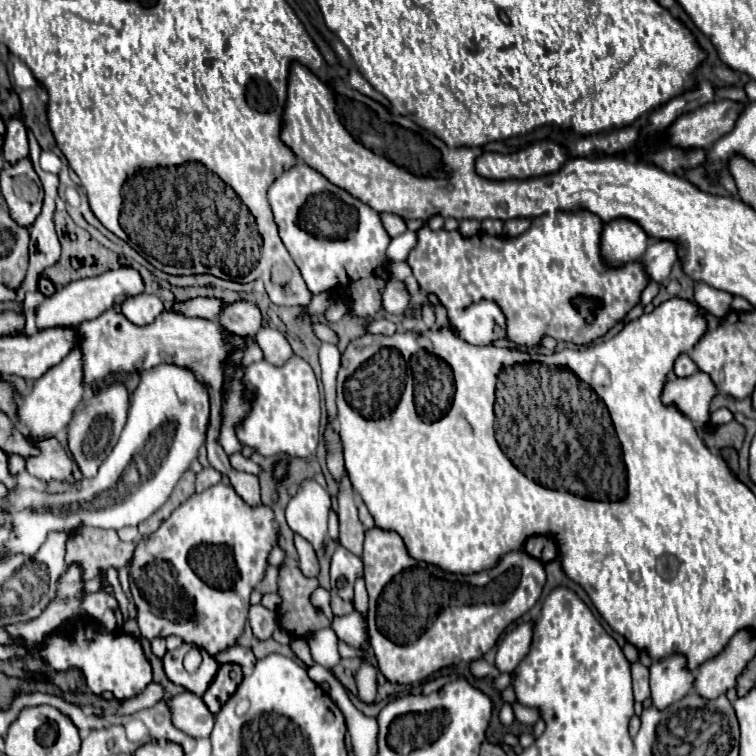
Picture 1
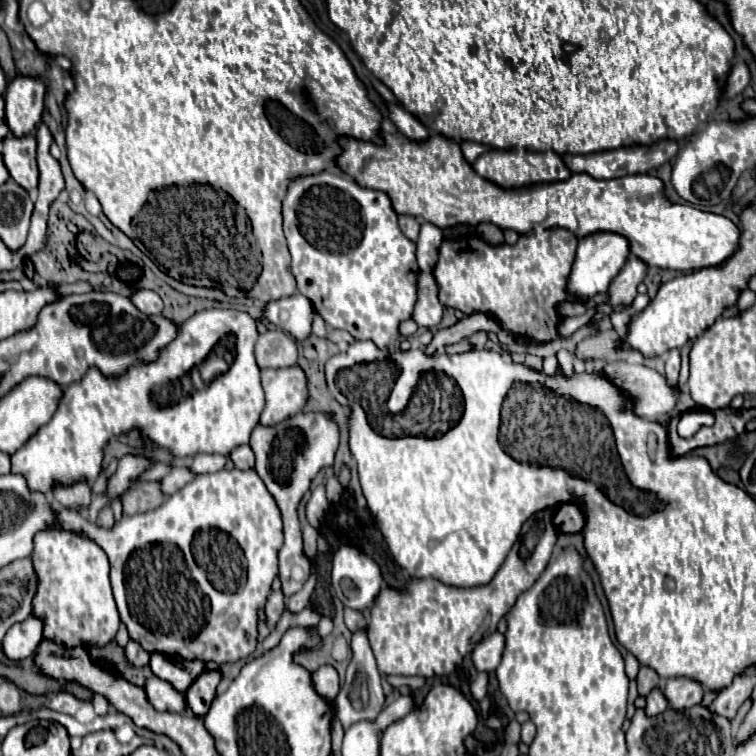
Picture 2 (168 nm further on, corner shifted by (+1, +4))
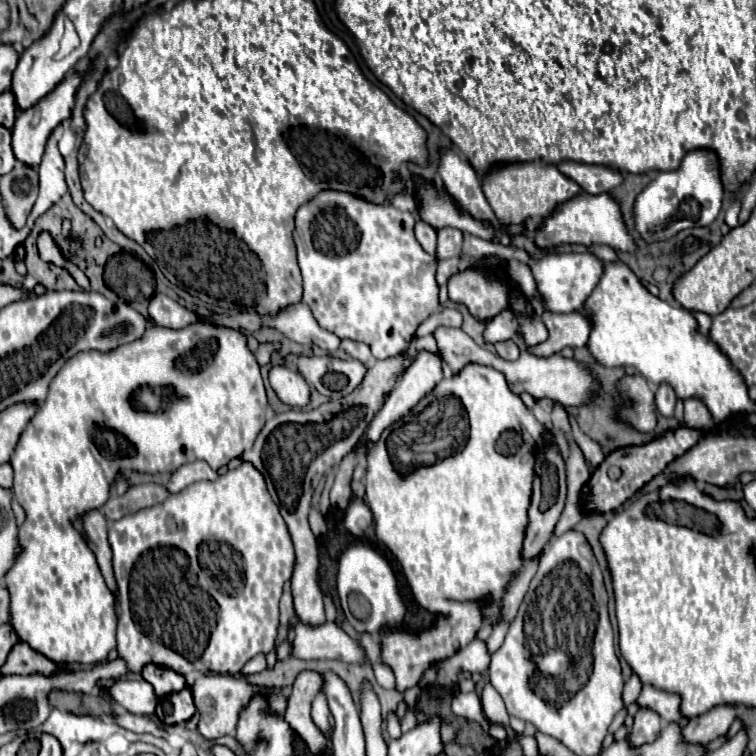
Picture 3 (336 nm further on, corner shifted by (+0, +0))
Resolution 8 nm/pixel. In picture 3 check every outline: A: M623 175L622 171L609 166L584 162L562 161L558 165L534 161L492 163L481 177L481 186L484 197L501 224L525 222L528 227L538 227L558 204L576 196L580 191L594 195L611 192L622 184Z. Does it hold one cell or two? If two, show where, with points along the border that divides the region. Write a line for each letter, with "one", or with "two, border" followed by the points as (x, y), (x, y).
A: two, border (557, 165), (565, 175), (579, 185), (581, 190)

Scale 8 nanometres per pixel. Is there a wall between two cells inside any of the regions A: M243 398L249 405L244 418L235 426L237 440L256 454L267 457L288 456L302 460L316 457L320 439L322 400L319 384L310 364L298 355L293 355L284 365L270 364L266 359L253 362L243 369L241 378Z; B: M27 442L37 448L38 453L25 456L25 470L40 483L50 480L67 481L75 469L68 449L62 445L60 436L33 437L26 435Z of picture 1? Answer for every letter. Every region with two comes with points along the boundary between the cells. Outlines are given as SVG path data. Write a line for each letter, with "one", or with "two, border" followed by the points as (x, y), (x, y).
A: one
B: one

